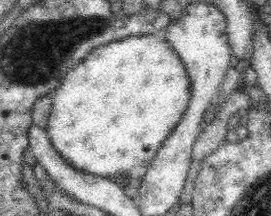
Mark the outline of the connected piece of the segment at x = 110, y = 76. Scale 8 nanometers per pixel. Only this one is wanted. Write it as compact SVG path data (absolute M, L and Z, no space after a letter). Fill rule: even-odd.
M162 33L127 36L90 50L54 90L53 103L44 126L54 150L74 168L112 180L125 178L134 166L147 166L179 123L188 106L191 84L180 57Z

